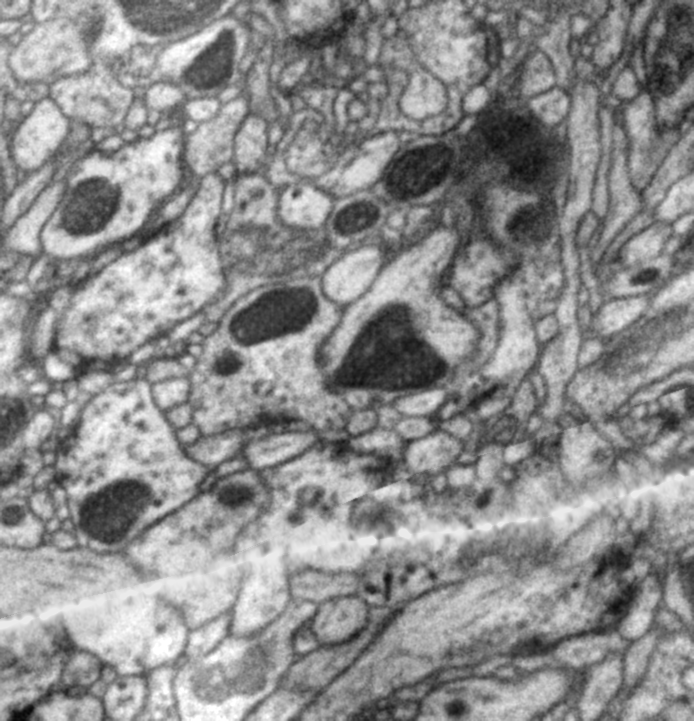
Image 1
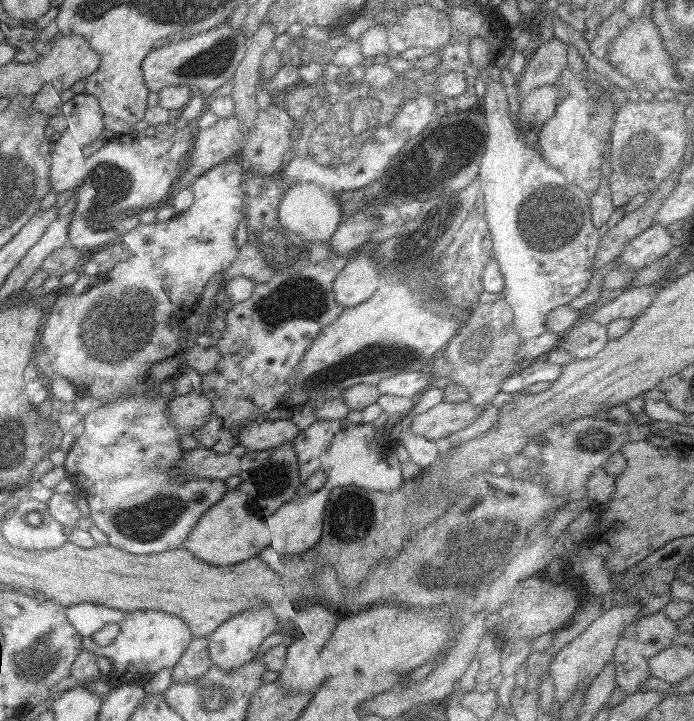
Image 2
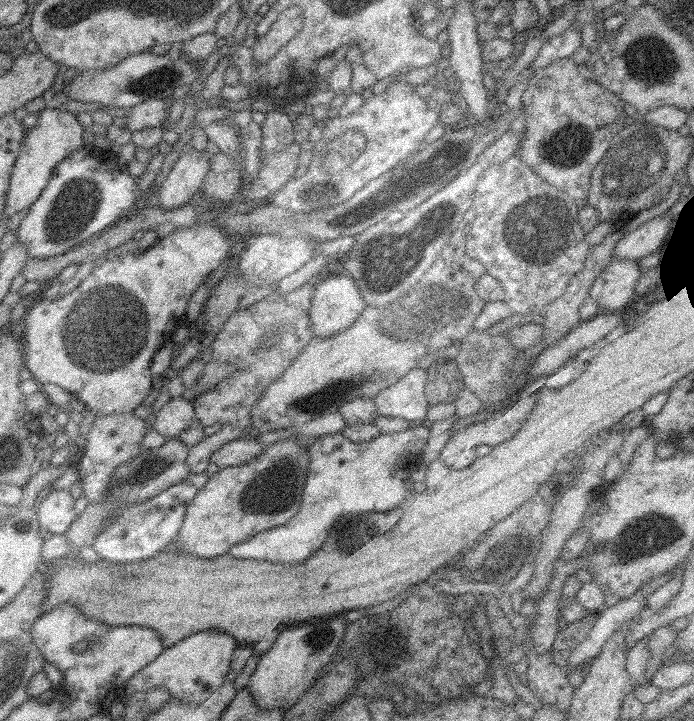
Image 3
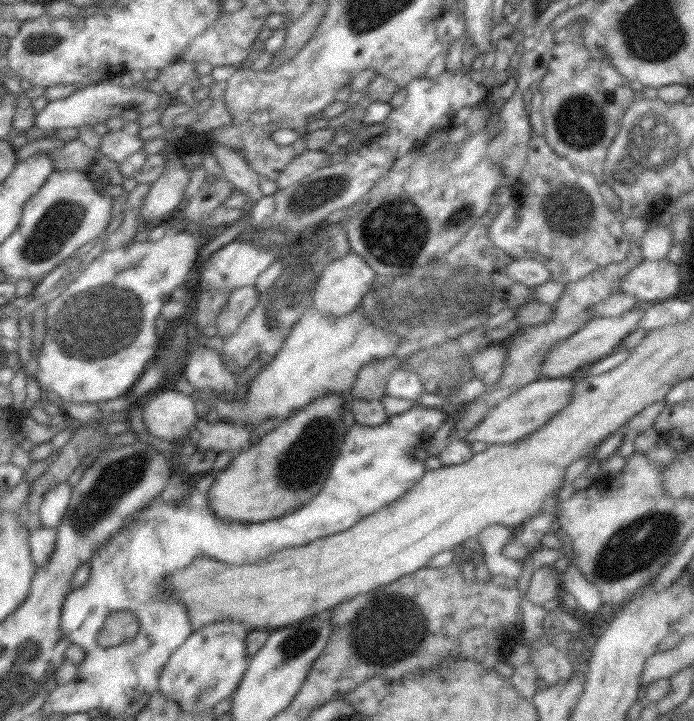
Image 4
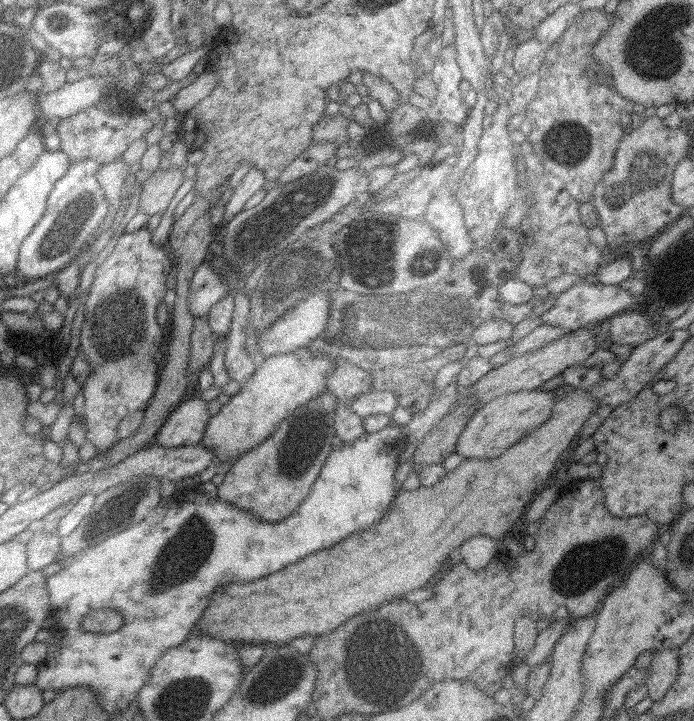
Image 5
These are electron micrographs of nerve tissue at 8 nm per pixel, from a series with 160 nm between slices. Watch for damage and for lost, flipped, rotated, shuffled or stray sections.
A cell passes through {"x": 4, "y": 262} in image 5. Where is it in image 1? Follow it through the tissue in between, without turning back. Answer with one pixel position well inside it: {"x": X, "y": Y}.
{"x": 40, "y": 135}

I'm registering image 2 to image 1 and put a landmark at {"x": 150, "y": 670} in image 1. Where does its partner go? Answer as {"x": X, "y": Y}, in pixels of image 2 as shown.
{"x": 153, "y": 671}

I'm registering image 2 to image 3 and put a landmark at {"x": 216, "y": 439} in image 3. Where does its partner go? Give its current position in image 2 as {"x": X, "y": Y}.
{"x": 222, "y": 424}

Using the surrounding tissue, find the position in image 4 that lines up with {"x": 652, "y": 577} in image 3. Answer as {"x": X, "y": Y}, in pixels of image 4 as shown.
{"x": 659, "y": 581}

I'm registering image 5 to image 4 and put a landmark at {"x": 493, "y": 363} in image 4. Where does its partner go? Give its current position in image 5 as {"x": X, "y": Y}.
{"x": 471, "y": 378}

